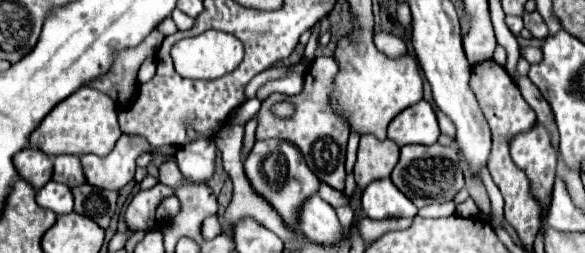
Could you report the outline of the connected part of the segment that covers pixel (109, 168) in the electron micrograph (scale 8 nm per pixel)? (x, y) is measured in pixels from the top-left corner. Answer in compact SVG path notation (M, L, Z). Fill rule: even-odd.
M121 136L115 148L105 158L99 158L95 154L81 156L81 166L85 168L85 180L95 188L119 190L133 180L135 160L139 154L146 152L153 153L151 146L143 138Z

